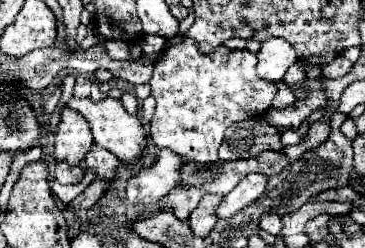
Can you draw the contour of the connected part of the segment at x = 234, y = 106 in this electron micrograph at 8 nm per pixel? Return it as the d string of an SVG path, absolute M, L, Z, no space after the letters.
M189 37L165 49L155 61L149 81L151 95L157 99L155 115L149 123L153 143L197 163L217 161L225 129L263 115L279 91L275 83L257 77L255 65L257 57L247 49L205 55L199 53L195 41Z

